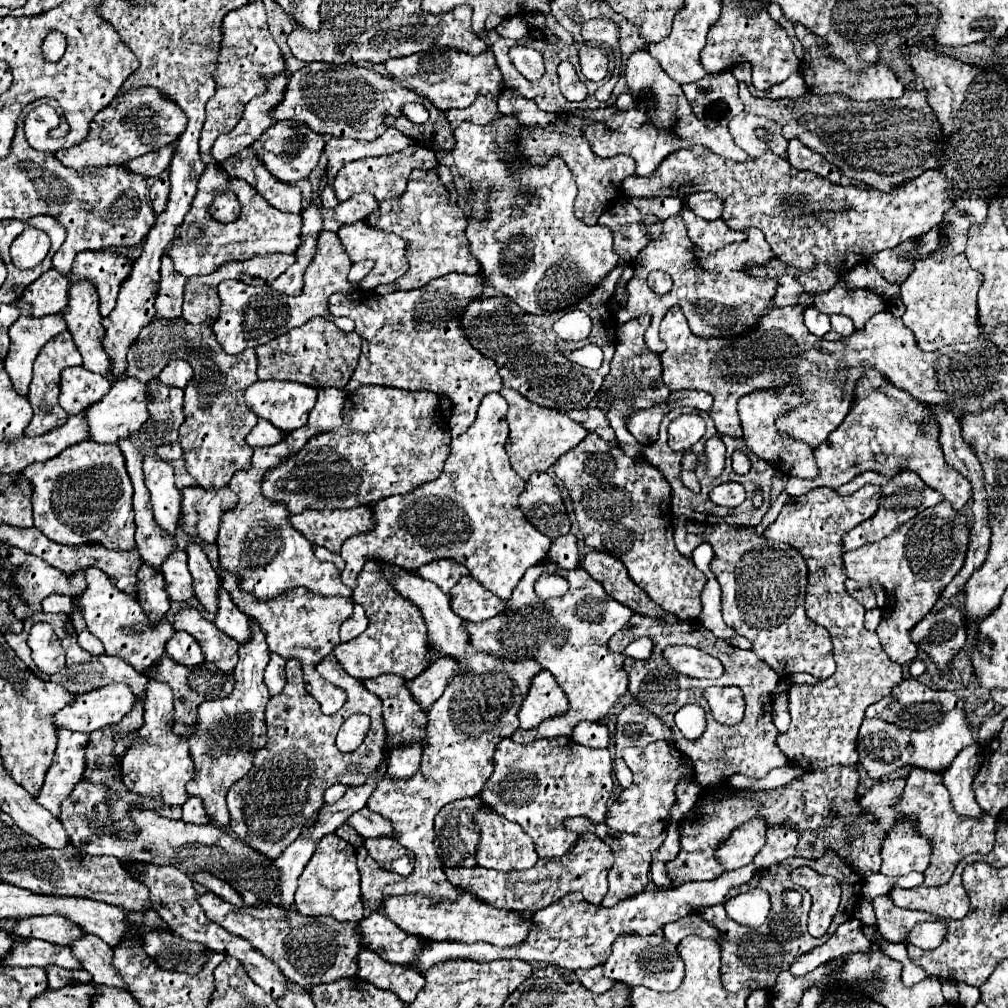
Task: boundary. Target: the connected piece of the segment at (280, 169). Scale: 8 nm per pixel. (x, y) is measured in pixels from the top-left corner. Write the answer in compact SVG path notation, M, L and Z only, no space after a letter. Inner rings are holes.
M283 120L283 122L275 122L253 146L251 150L263 160L265 168L279 178L281 182L293 184L297 180L303 180L311 174L311 170L317 166L319 156L323 152L325 146L325 138L321 134L315 134L309 126L301 124L301 122L291 122L291 120Z

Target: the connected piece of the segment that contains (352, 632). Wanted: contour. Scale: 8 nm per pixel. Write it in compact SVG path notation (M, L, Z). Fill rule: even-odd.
M355 604L351 618L347 618L339 630L341 642L349 642L367 630L367 616L360 604Z

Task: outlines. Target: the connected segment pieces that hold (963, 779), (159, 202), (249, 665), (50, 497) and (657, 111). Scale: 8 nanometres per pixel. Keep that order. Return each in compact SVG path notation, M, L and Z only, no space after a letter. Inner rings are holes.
M973 744L961 750L959 756L953 760L953 764L943 772L943 782L947 790L951 792L951 800L953 800L957 814L961 816L979 818L983 812L971 788L979 766L981 766L981 746Z
M165 170L155 184L151 186L151 206L155 210L155 214L161 214L161 210L165 210L165 202L169 198L169 170Z
M251 620L251 630L253 638L239 646L239 662L233 670L237 678L233 694L223 700L203 702L199 706L197 734L189 738L191 758L195 762L195 780L189 782L189 794L203 800L207 814L217 826L229 826L229 812L225 804L227 790L233 782L241 780L251 770L255 750L263 748L267 742L265 704L269 700L269 692L263 682L263 670L269 662L269 650L265 636L255 620Z
M93 440L69 446L47 462L35 462L23 470L33 482L33 520L49 540L67 546L101 544L109 550L135 548L133 522L133 486L125 470L125 458L117 444L99 444Z
M635 52L627 60L625 78L631 94L637 98L637 106L629 112L619 112L617 108L599 108L599 110L575 110L569 114L563 114L565 122L571 126L577 126L583 130L585 138L591 142L591 148L601 158L613 158L619 154L627 154L637 162L635 174L647 176L657 170L657 166L667 158L669 152L679 148L691 148L695 144L701 144L709 148L711 152L735 160L745 162L749 156L733 142L731 134L723 126L715 126L709 130L703 122L699 122L693 116L693 110L683 96L681 86L671 80L659 66L659 62L649 52ZM643 90L649 90L655 98L645 96Z

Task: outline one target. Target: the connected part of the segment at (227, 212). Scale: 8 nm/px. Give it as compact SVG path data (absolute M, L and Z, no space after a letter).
M221 192L215 196L215 200L209 206L209 214L213 220L229 224L241 214L241 204L237 202L237 196L233 192Z

